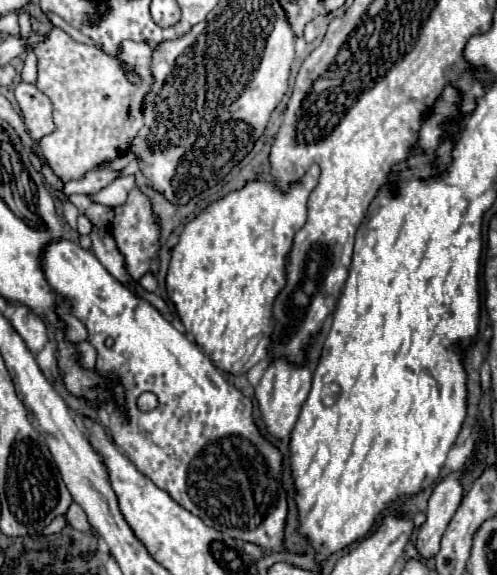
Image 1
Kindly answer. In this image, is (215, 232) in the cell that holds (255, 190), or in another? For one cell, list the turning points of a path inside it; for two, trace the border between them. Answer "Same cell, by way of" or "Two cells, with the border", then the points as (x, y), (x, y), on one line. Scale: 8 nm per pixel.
Same cell, by way of (244, 195), (242, 222), (221, 235)

